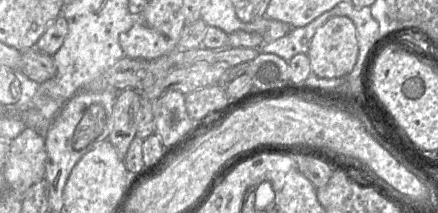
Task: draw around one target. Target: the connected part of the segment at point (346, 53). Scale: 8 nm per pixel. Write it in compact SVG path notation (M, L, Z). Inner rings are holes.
M345 16L331 17L311 39L307 52L311 74L324 79L348 77L358 52L357 31L352 20Z

